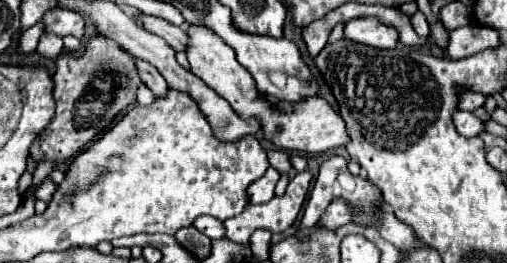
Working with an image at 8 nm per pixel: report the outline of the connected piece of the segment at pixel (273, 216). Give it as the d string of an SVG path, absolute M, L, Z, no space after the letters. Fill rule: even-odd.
M305 170L305 172L299 172L291 178L289 186L287 186L287 192L283 196L273 196L267 204L259 204L259 206L247 206L241 214L237 214L232 218L229 218L223 222L226 230L226 238L229 238L231 242L237 242L237 244L249 244L251 234L255 230L269 230L273 234L279 234L279 232L285 232L299 216L299 210L303 206L303 200L305 200L305 194L309 192L309 184L311 184L311 172Z

